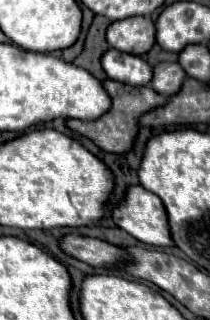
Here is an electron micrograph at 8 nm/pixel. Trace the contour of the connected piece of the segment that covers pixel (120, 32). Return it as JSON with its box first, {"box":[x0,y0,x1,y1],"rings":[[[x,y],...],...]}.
{"box":[107,17,155,55],"rings":[[[129,17],[113,21],[107,29],[107,41],[117,51],[145,55],[155,45],[155,23],[147,17]]]}

